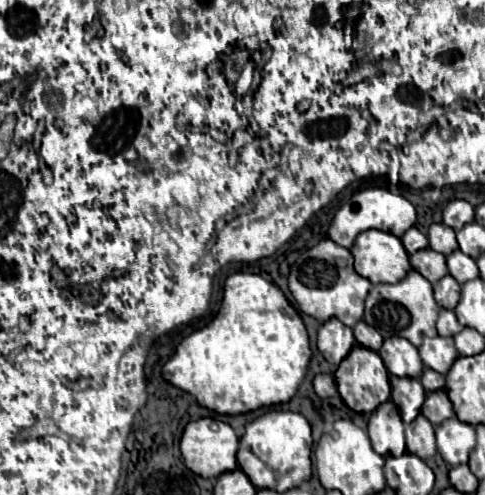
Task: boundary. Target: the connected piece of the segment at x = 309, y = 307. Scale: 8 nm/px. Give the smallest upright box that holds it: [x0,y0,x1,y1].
[289,238,371,326]

